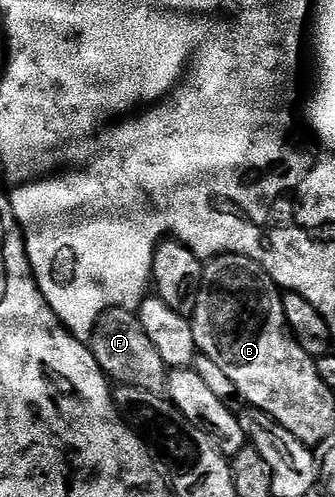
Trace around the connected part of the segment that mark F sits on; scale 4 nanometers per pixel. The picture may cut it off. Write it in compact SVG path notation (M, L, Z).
M110 309L98 321L88 344L102 370L115 382L129 382L142 389L155 391L161 390L167 384L168 366L164 359L160 359L160 351L156 351L152 339L148 339L148 331L144 331L137 312L129 309Z

